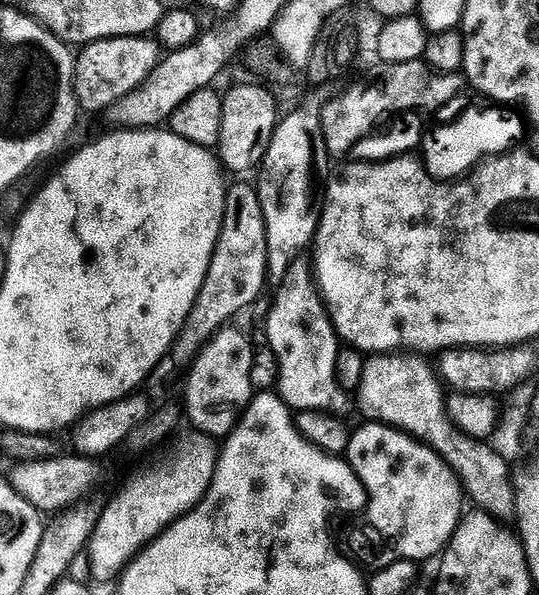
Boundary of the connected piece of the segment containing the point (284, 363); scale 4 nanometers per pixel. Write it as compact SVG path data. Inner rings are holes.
M293 275L279 289L277 300L268 312L268 344L276 355L276 364L280 367L280 388L278 395L293 413L325 412L343 414L348 408L349 393L340 387L340 380L336 377L336 363L342 351L341 341L336 335L336 327L328 317L327 309L320 293L313 281L304 276Z

